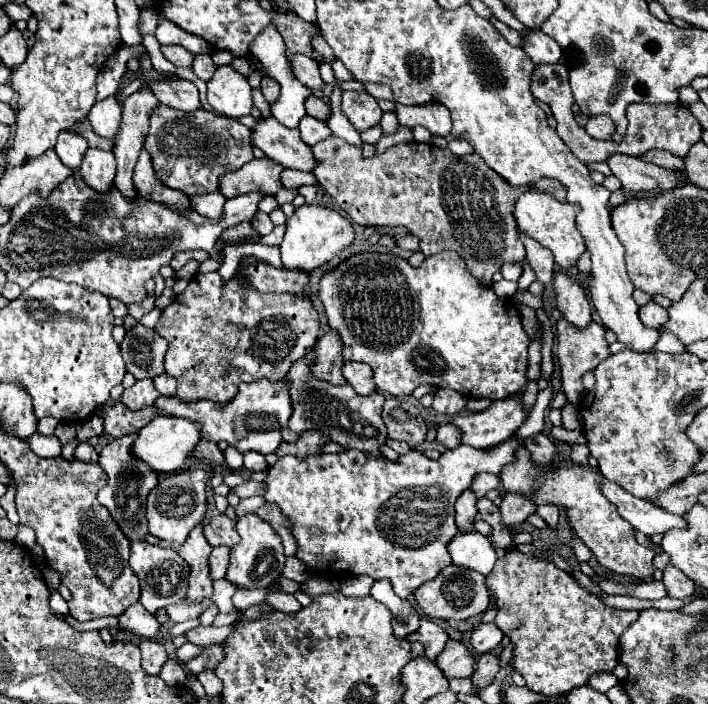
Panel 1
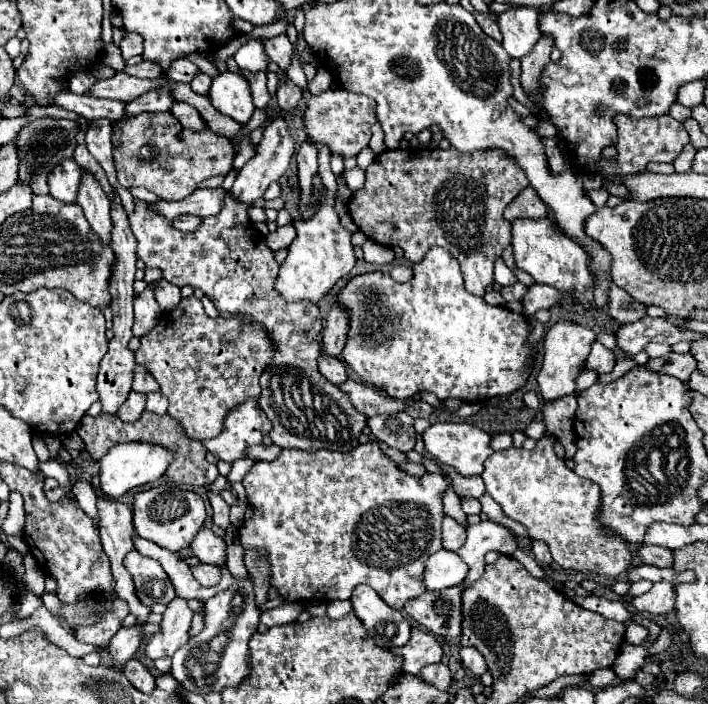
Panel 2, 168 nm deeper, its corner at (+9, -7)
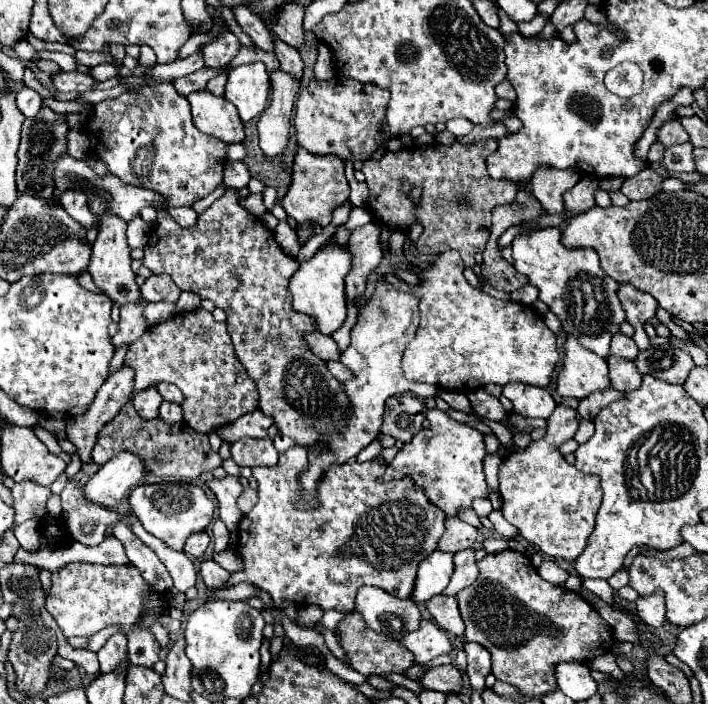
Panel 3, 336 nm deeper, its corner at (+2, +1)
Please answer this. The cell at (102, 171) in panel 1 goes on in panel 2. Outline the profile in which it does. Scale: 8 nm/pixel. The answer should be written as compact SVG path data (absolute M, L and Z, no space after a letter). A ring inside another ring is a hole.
M86 174L80 182L78 192L78 204L84 210L86 220L90 222L92 230L100 236L102 246L110 244L110 232L112 232L112 216L110 216L110 200L104 194L102 186L94 178L94 174Z

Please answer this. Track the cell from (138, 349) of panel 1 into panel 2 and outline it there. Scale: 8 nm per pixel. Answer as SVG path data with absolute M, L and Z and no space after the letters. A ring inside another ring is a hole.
M140 366L134 370L134 384L132 384L134 392L140 394L150 394L150 392L158 392L160 386L158 382L154 382L154 378L150 378L150 374L146 374Z

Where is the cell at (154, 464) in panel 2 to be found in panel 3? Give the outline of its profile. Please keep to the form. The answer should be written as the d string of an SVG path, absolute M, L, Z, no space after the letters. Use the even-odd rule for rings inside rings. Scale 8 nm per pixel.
M123 450L101 466L101 470L85 484L83 494L99 506L115 506L145 478L145 474L145 460L139 458L139 454Z

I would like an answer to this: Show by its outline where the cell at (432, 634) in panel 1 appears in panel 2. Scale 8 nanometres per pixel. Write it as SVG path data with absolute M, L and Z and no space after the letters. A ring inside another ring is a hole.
M412 628L410 642L402 648L392 648L396 656L402 656L402 672L418 676L420 670L428 664L436 664L442 658L442 646L430 632L422 628Z

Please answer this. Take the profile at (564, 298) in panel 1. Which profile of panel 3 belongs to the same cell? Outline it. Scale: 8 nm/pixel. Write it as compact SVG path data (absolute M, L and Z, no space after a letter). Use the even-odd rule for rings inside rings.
M567 334L563 350L563 366L557 374L555 388L559 396L585 398L593 390L611 386L607 378L607 362L591 350L585 350L577 338L573 338L573 334Z

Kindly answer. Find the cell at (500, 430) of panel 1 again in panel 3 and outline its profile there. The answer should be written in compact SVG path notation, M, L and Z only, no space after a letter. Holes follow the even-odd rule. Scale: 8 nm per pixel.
M429 410L426 418L431 422L429 430L421 430L417 438L413 438L409 444L405 444L395 460L387 466L387 472L381 480L393 480L411 476L417 486L425 488L427 498L447 512L449 516L455 516L459 508L471 506L473 498L477 496L489 496L487 484L485 484L485 472L483 472L483 460L487 456L485 448L485 436L471 428L469 424L455 422L441 410Z

